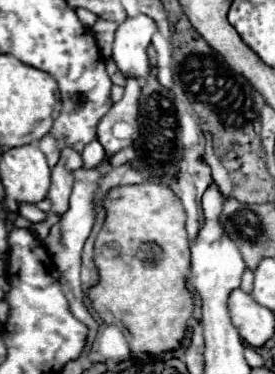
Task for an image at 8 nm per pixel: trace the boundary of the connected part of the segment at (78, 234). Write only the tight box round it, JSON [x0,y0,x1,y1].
[43,167,101,355]

